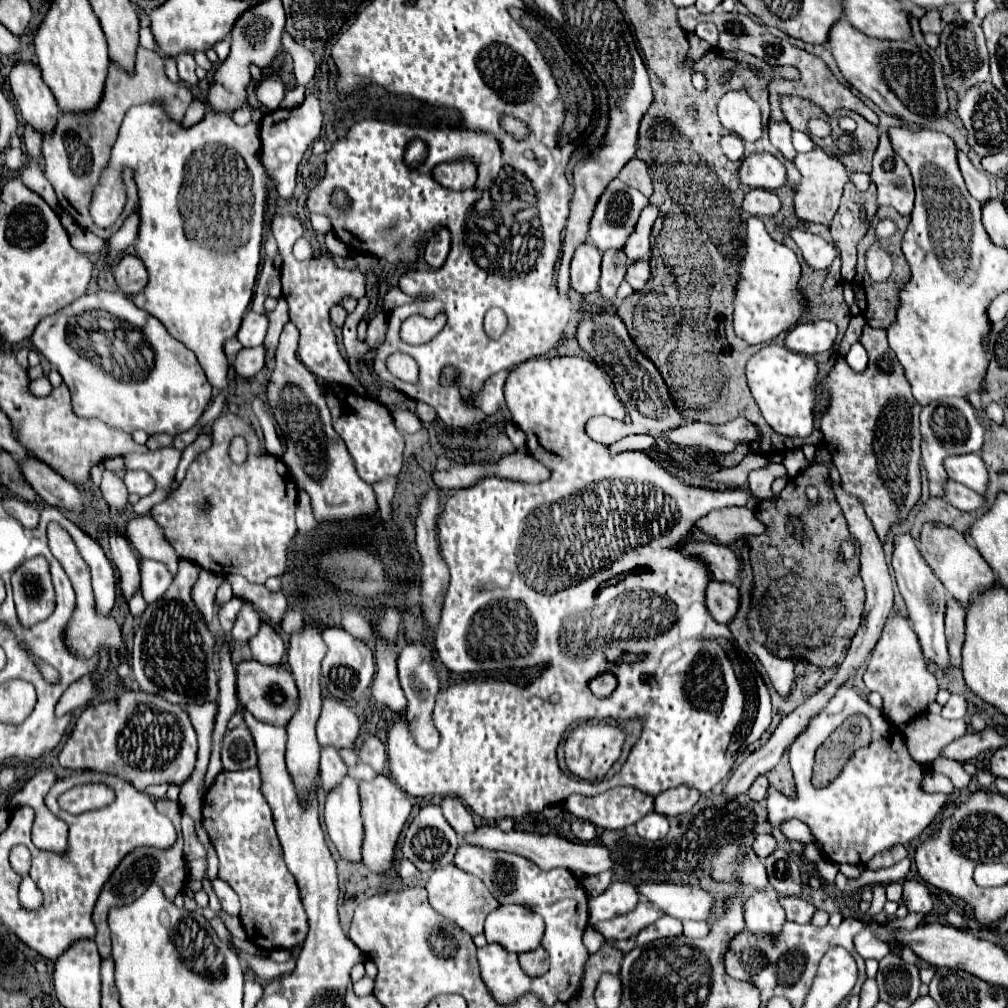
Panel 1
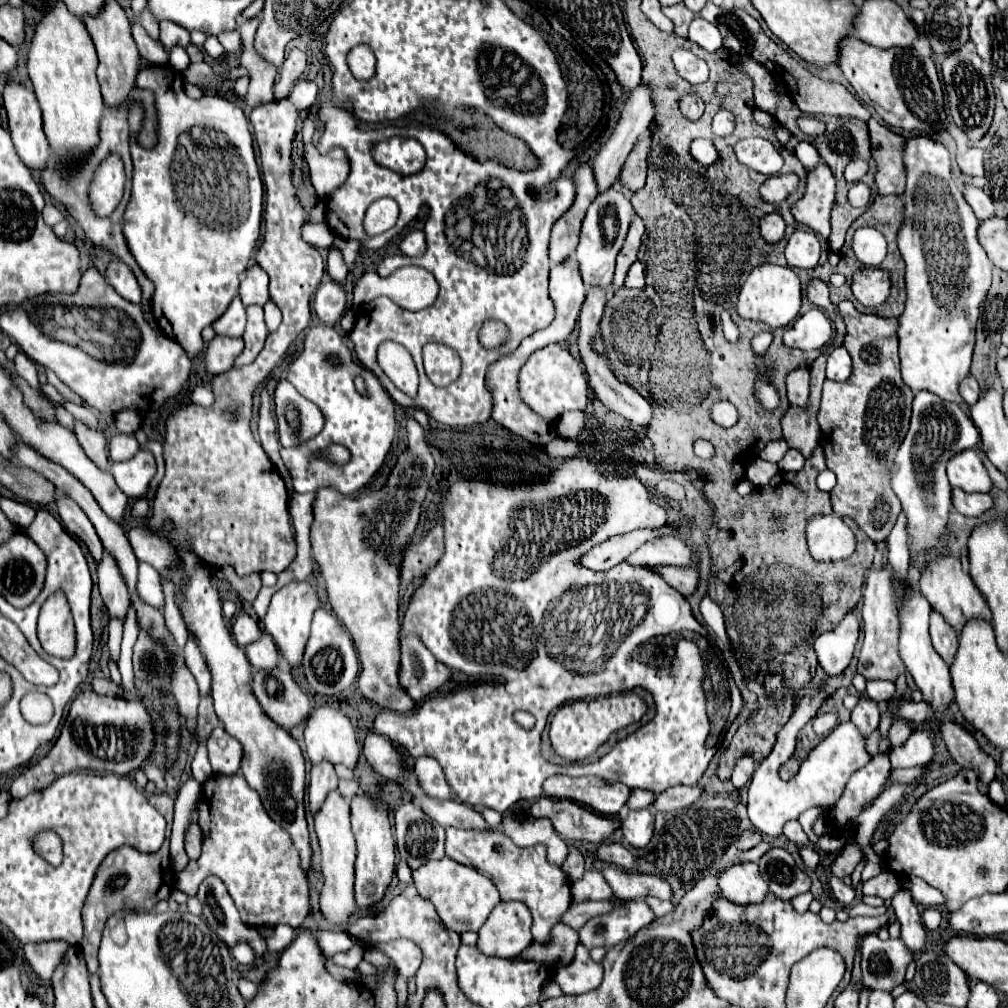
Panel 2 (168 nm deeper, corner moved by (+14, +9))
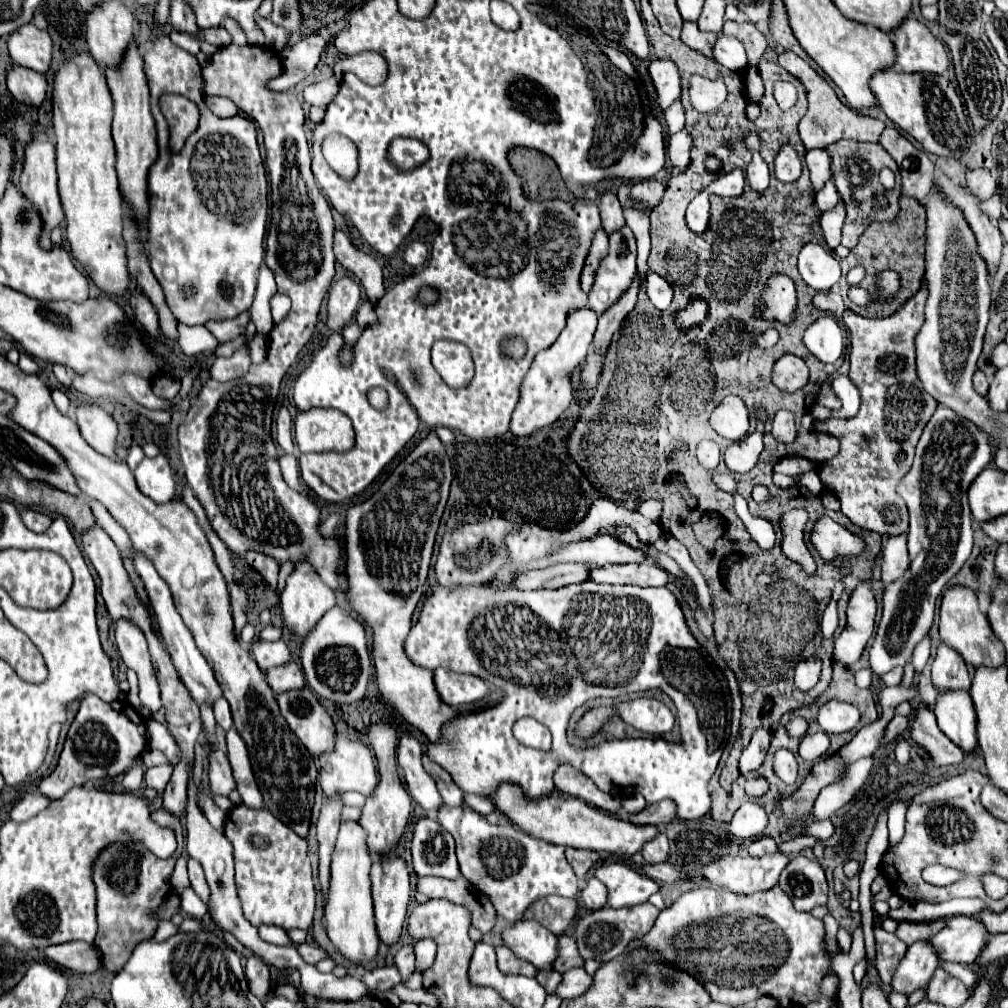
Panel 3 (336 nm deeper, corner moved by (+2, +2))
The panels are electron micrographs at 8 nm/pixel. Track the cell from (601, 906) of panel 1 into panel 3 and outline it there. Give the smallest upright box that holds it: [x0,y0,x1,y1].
[580,878,606,910]

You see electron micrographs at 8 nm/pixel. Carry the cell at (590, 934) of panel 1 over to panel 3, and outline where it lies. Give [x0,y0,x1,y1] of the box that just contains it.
[554,968,592,998]

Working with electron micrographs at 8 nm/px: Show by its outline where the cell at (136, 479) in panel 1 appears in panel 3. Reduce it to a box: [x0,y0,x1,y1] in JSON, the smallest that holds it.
[134,454,176,504]

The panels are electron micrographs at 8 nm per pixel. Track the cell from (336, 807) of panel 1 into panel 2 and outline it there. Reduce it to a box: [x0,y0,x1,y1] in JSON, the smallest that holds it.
[314,791,356,923]

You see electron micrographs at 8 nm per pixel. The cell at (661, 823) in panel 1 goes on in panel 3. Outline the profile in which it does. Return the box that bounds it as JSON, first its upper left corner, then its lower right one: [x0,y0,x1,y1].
[642,832,670,864]

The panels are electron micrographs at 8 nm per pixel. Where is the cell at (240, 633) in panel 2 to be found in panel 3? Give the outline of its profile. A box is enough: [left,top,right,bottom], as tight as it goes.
[252,640,290,672]

